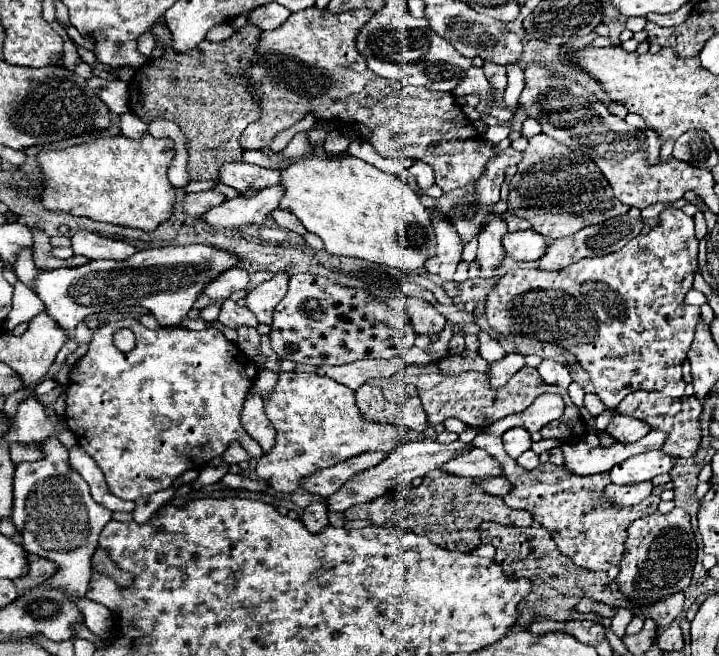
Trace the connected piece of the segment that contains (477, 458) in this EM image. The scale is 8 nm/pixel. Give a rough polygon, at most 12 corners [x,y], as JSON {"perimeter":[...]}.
{"perimeter":[[484,450],[450,458],[446,470],[462,478],[502,476],[500,464]]}

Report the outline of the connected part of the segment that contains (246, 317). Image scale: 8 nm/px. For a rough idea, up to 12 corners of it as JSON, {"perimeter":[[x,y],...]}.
{"perimeter":[[232,300],[222,302],[218,320],[226,328],[258,326],[254,314]]}

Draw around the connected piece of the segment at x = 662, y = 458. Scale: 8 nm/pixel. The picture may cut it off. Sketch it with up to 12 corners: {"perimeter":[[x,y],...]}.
{"perimeter":[[660,450],[638,454],[610,470],[620,486],[670,472],[676,458]]}

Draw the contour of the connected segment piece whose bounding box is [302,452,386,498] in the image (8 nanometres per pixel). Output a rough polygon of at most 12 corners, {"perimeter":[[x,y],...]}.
{"perimeter":[[366,452],[308,476],[302,486],[322,498],[332,496],[356,472],[386,458]]}

